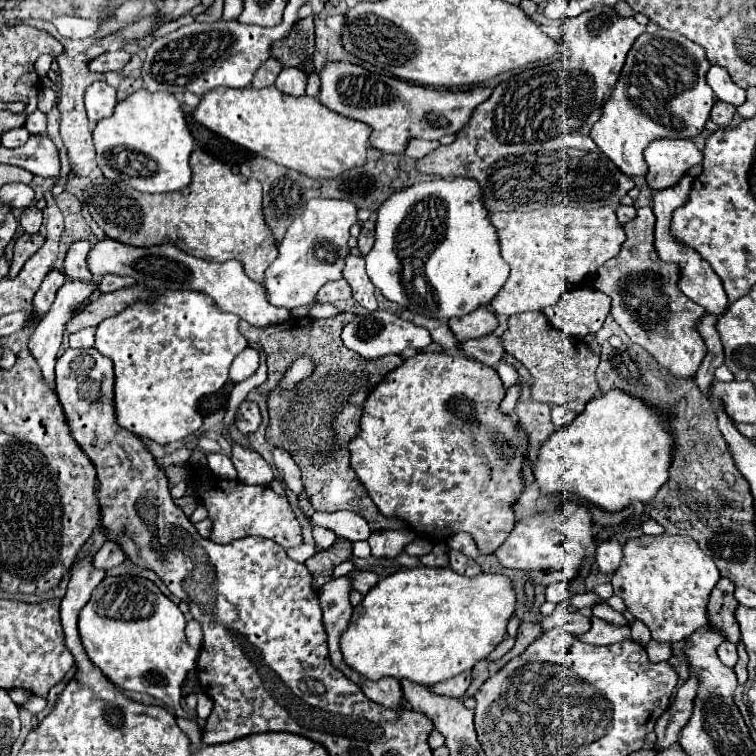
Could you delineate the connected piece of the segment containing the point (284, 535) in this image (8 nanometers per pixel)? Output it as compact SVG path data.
M209 477L205 483L197 485L197 497L203 501L203 505L207 505L209 519L213 521L211 541L215 543L231 543L241 537L259 535L273 539L283 549L303 545L301 527L287 497L277 495L271 487L251 487L245 483L231 483L217 477Z

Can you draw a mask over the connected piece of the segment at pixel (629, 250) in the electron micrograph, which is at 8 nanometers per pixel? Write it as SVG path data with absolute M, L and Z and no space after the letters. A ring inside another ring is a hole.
M641 207L637 211L637 217L623 225L625 229L625 243L621 247L621 253L613 259L609 259L597 273L599 279L595 279L595 289L601 293L607 293L611 297L611 315L617 321L617 325L627 333L627 337L647 349L659 365L669 369L677 377L693 377L695 371L701 365L701 359L705 357L705 341L697 331L699 317L707 313L701 305L695 305L689 297L685 297L679 289L679 265L671 265L665 261L659 261L659 255L655 253L655 215L651 207Z

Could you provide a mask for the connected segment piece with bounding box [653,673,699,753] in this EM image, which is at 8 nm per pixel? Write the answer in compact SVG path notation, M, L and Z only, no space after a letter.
M693 673L689 675L689 679L685 681L685 685L679 687L673 705L667 709L667 713L663 713L655 725L655 733L657 733L657 741L653 745L653 749L657 753L669 749L671 745L675 745L679 741L679 733L683 729L683 725L687 725L687 721L691 719L693 713L693 697L699 685L699 677Z

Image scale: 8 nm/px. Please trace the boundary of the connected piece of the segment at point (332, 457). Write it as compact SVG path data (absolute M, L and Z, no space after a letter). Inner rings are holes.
M341 313L331 319L311 319L311 317L291 317L285 323L269 327L253 327L247 321L239 323L239 331L245 339L257 341L267 353L269 377L267 387L273 391L285 369L295 357L309 355L317 363L315 373L295 389L291 395L269 395L269 427L267 441L273 447L287 449L303 475L303 487L315 511L355 511L371 527L371 531L401 529L403 521L383 517L375 503L367 497L367 491L355 477L349 465L347 443L359 431L359 417L363 411L363 401L375 389L375 385L393 369L397 369L403 359L399 355L387 355L383 359L363 359L351 353L341 341L341 331L347 321L353 321L355 313Z

